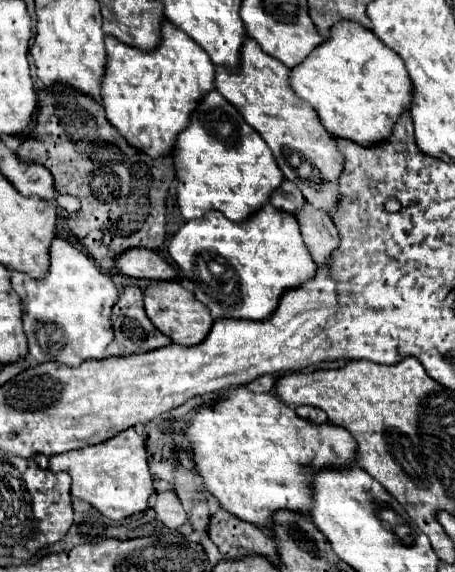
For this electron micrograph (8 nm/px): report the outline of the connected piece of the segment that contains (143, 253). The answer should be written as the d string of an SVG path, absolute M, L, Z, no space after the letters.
M130 248L124 250L116 260L114 268L126 276L150 278L150 280L178 280L180 276L160 258L154 250L148 248Z

